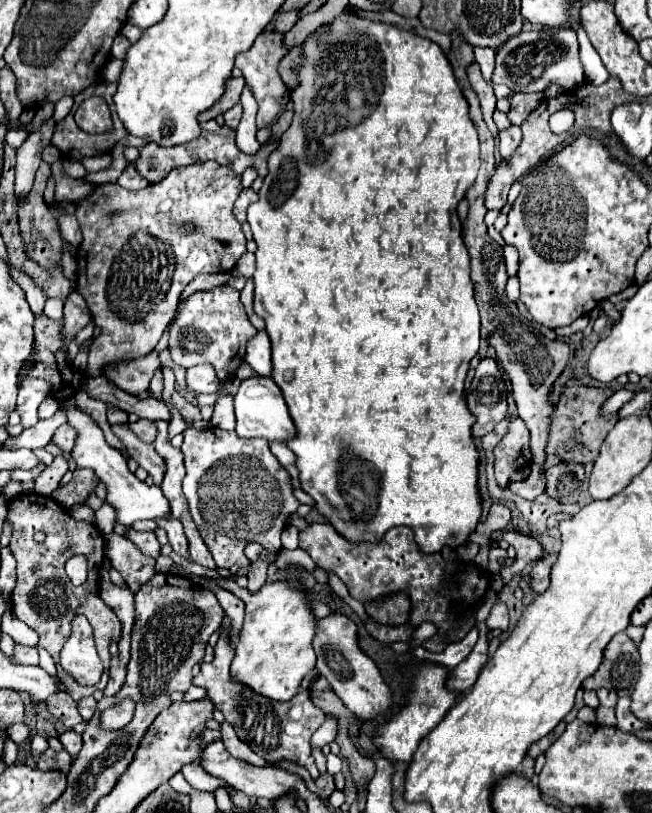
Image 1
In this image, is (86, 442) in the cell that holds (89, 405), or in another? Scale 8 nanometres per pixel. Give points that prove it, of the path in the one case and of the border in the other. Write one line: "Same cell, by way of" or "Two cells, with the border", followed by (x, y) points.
Two cells, with the border (74, 398), (78, 408), (87, 415), (90, 415), (99, 425), (100, 429), (102, 429), (107, 443), (117, 449), (117, 451), (120, 451), (127, 461)

